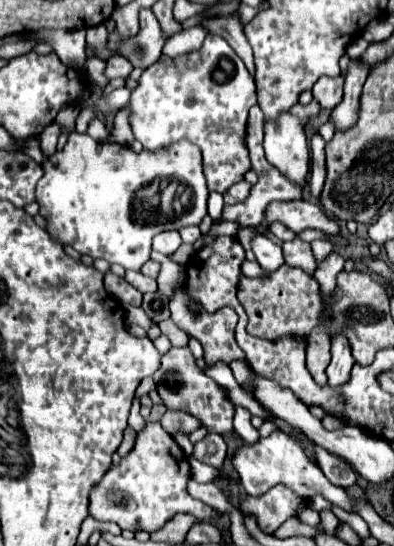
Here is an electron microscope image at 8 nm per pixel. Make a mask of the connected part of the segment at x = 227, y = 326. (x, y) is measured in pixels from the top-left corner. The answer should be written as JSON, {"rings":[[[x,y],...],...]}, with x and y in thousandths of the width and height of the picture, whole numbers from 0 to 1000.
{"rings":[[[467,515],[457,518],[457,529],[447,533],[442,548],[431,551],[431,573],[437,573],[437,588],[467,603],[477,614],[497,617],[508,628],[513,628],[513,639],[518,639],[518,661],[528,672],[548,668],[553,661],[584,668],[589,661],[624,661],[624,650],[619,643],[599,632],[594,625],[594,599],[604,592],[604,577],[589,562],[563,562],[553,566],[548,573],[523,573],[513,570],[513,562],[503,562],[503,555],[482,555],[482,548],[472,548],[467,540]]]}

